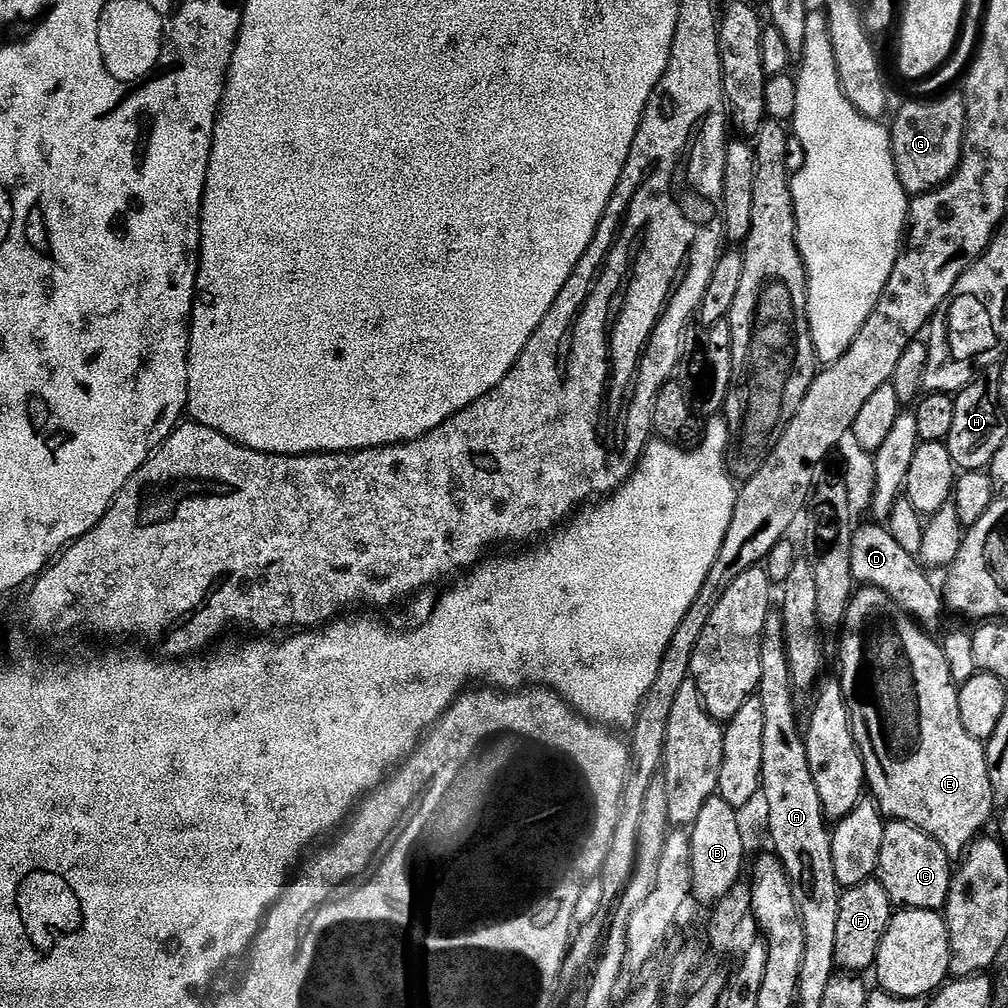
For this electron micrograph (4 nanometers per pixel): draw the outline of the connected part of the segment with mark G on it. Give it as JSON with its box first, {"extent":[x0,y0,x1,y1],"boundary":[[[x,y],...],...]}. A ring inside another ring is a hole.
{"extent":[890,91,968,197],"boundary":[[[959,91],[944,96],[941,100],[916,100],[913,104],[904,104],[896,114],[896,121],[890,124],[892,133],[892,153],[898,178],[909,197],[921,196],[923,192],[933,192],[943,186],[955,174],[964,157],[964,131],[968,128],[968,115],[964,97]]]}

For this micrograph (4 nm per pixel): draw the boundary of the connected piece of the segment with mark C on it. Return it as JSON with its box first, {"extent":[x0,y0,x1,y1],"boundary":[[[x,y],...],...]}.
{"extent":[878,820,954,912],"boundary":[[[901,820],[885,823],[878,869],[880,885],[901,909],[917,908],[931,912],[943,909],[950,894],[950,882],[954,871],[950,853],[930,834],[918,826]]]}

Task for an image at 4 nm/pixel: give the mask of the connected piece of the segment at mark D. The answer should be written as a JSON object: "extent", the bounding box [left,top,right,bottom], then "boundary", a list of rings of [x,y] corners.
{"extent":[850,523,946,626],"boundary":[[[871,523],[864,524],[861,528],[859,525],[852,533],[850,570],[853,581],[860,586],[882,590],[902,611],[907,612],[921,626],[938,623],[940,615],[946,612],[941,589],[935,588],[928,581],[927,574],[929,573],[922,567],[921,561],[911,556],[906,550],[902,550],[902,546],[894,542],[894,538],[888,533],[883,523]]]}

